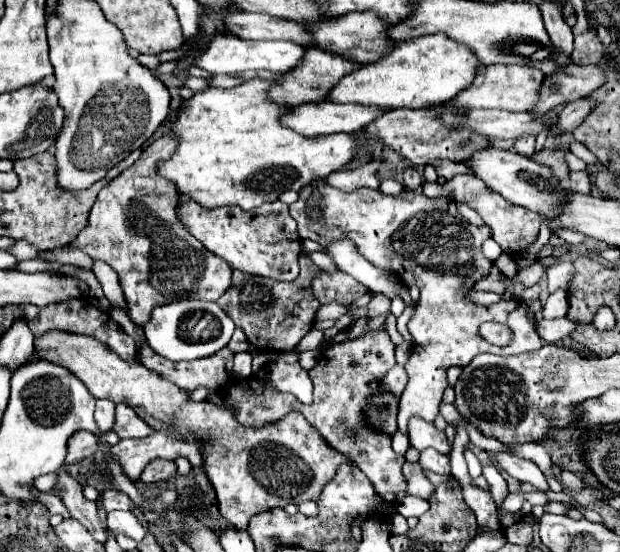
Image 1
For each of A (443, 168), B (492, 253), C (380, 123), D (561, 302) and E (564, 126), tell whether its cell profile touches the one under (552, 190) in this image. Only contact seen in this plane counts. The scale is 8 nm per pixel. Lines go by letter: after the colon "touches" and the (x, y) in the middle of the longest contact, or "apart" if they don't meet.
A: touches (467, 167)
B: apart
C: touches (474, 152)
D: apart
E: apart

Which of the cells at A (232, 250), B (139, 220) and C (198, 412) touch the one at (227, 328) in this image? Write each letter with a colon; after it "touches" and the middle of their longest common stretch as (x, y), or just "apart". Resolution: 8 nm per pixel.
A: apart
B: touches (175, 302)
C: apart

